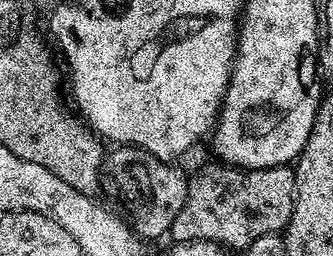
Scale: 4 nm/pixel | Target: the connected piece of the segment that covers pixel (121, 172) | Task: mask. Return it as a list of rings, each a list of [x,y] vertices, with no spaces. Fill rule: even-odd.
[[[122,145],[113,148],[106,157],[106,173],[112,176],[114,184],[120,188],[128,209],[132,212],[130,224],[139,237],[151,239],[169,232],[178,215],[182,211],[182,203],[186,203],[188,194],[189,174],[175,169],[175,164],[159,161],[139,145]]]

